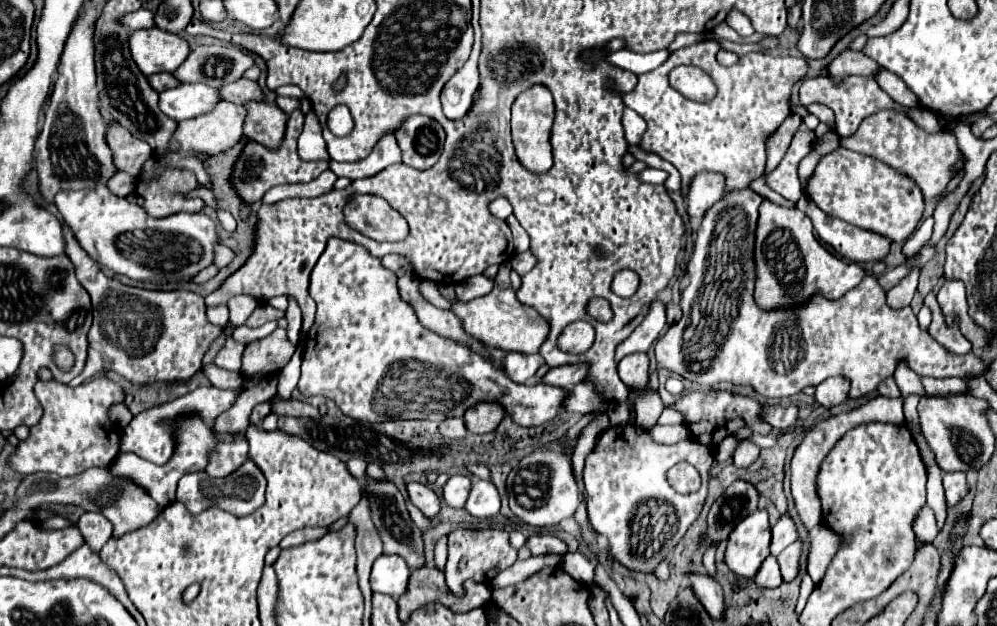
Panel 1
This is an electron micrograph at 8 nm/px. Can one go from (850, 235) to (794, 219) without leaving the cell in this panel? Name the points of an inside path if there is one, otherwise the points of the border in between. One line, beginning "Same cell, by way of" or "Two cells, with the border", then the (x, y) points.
Two cells, with the border (796, 208), (800, 209), (811, 220), (811, 223), (814, 227), (814, 232), (817, 234), (817, 237), (819, 238), (820, 242), (823, 243)

